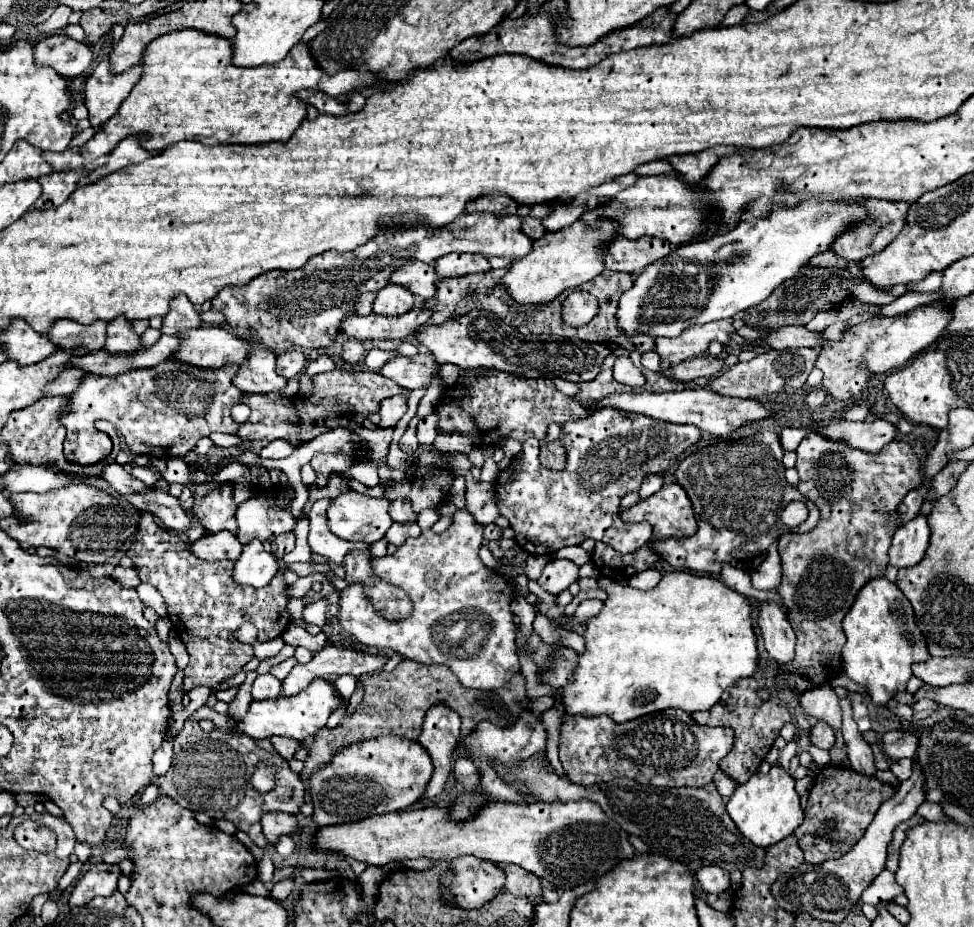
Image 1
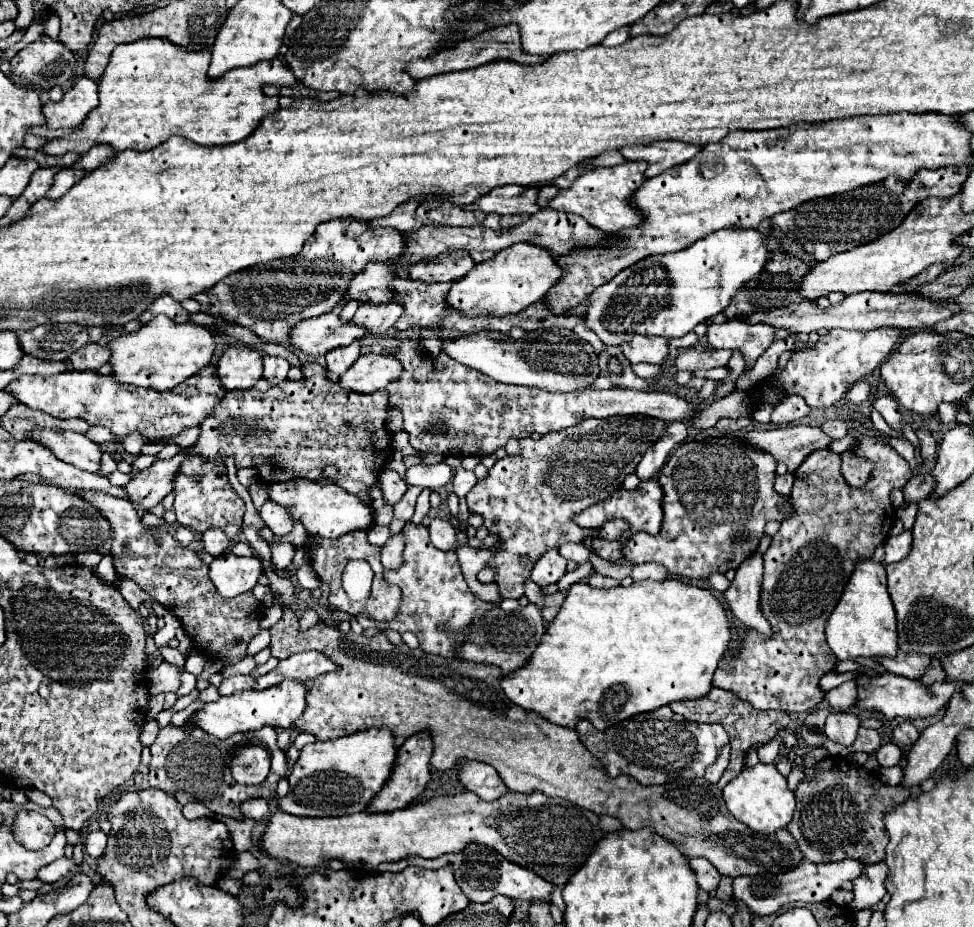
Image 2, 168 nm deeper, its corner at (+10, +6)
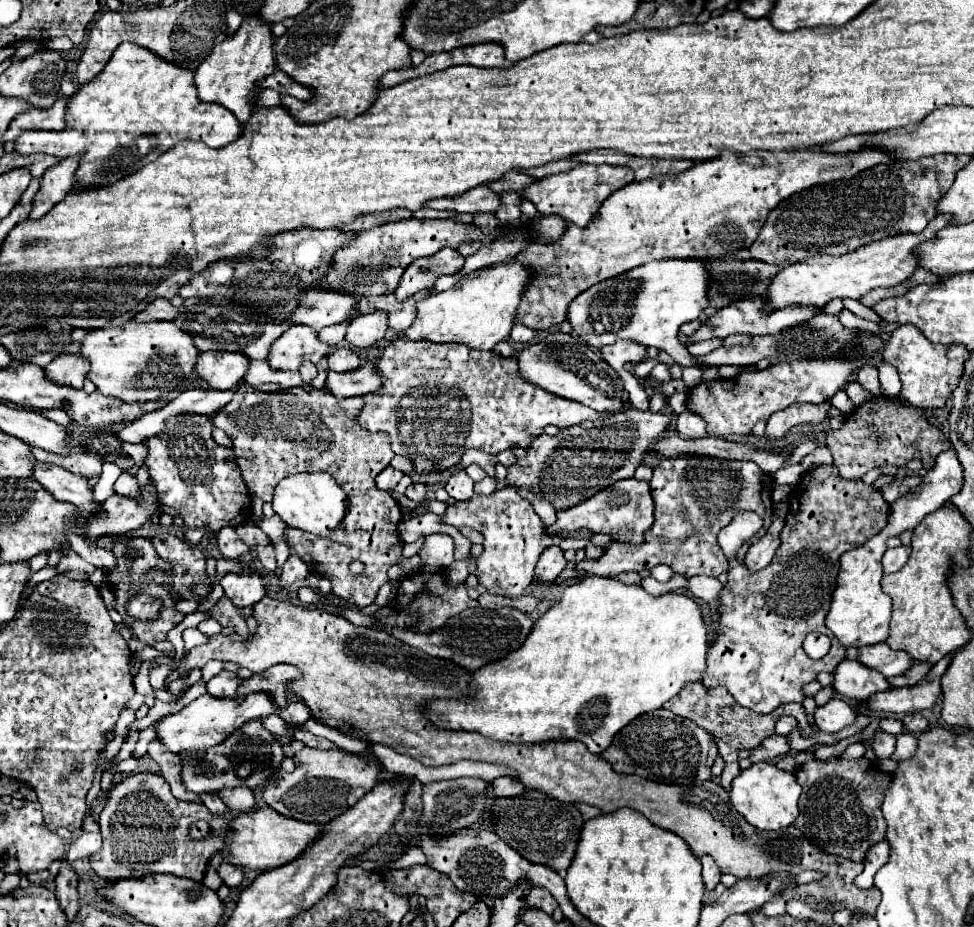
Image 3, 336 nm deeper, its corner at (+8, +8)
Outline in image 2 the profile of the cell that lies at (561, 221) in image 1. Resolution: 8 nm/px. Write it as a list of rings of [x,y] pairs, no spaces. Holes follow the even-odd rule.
[[[502,186],[496,190],[490,190],[470,206],[464,206],[466,210],[480,210],[484,214],[534,214],[538,210],[536,206],[536,190],[522,188],[522,186]]]

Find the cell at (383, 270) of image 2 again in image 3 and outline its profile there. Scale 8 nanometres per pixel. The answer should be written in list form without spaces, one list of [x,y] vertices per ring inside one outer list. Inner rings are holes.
[[[312,288],[300,296],[300,306],[290,322],[308,324],[314,330],[358,316],[358,294],[338,294]]]

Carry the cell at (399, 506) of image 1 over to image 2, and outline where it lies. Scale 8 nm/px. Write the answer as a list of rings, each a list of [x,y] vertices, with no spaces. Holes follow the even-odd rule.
[[[384,468],[382,472],[380,472],[380,476],[378,476],[378,482],[380,482],[380,490],[382,490],[382,494],[384,494],[384,500],[388,502],[388,504],[396,504],[402,496],[404,496],[404,492],[406,492],[406,484],[404,484],[404,480],[398,476],[398,472],[394,472],[394,470],[390,470],[390,468]]]

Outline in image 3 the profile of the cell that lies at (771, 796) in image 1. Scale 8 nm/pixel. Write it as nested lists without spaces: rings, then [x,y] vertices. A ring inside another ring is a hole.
[[[758,762],[734,778],[730,788],[730,802],[758,830],[782,830],[796,820],[800,794],[802,790],[794,774],[776,768],[772,762]]]

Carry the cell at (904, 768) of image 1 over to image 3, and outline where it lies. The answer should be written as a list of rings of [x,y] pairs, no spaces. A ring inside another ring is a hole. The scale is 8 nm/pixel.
[[[876,732],[874,740],[872,740],[872,750],[878,758],[890,758],[894,754],[896,748],[896,736],[886,734],[886,732]]]

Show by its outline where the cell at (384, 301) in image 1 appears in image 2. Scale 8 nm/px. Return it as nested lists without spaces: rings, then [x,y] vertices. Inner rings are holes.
[[[388,302],[388,304],[360,304],[352,324],[362,326],[368,334],[372,336],[386,336],[388,330],[394,326],[394,322],[400,318],[402,308],[396,302]]]

